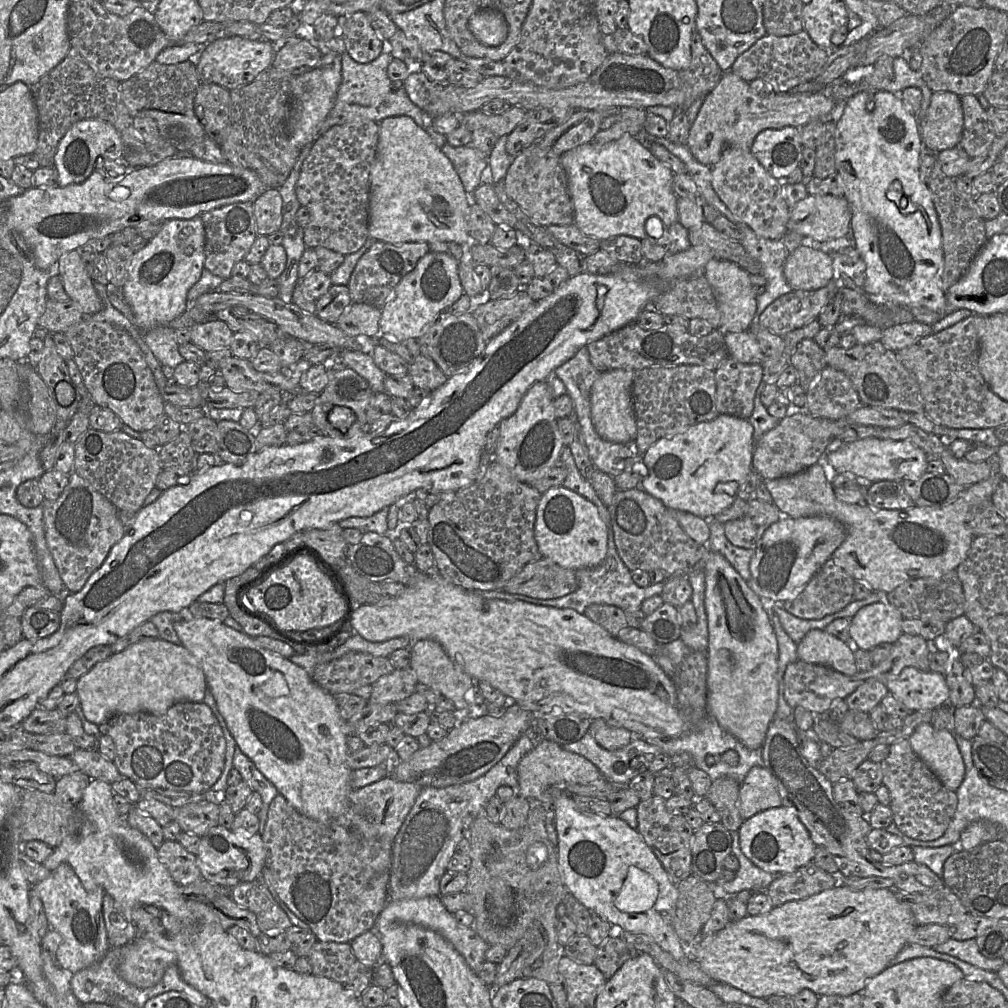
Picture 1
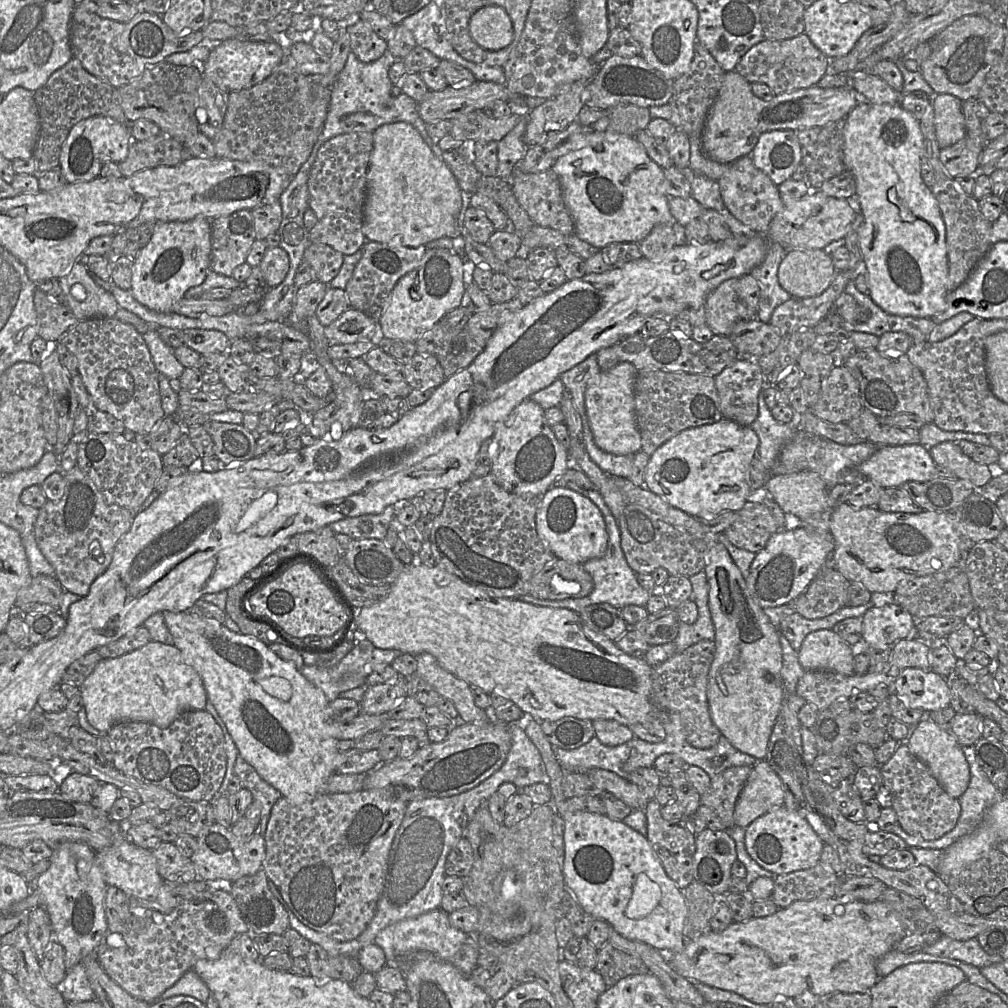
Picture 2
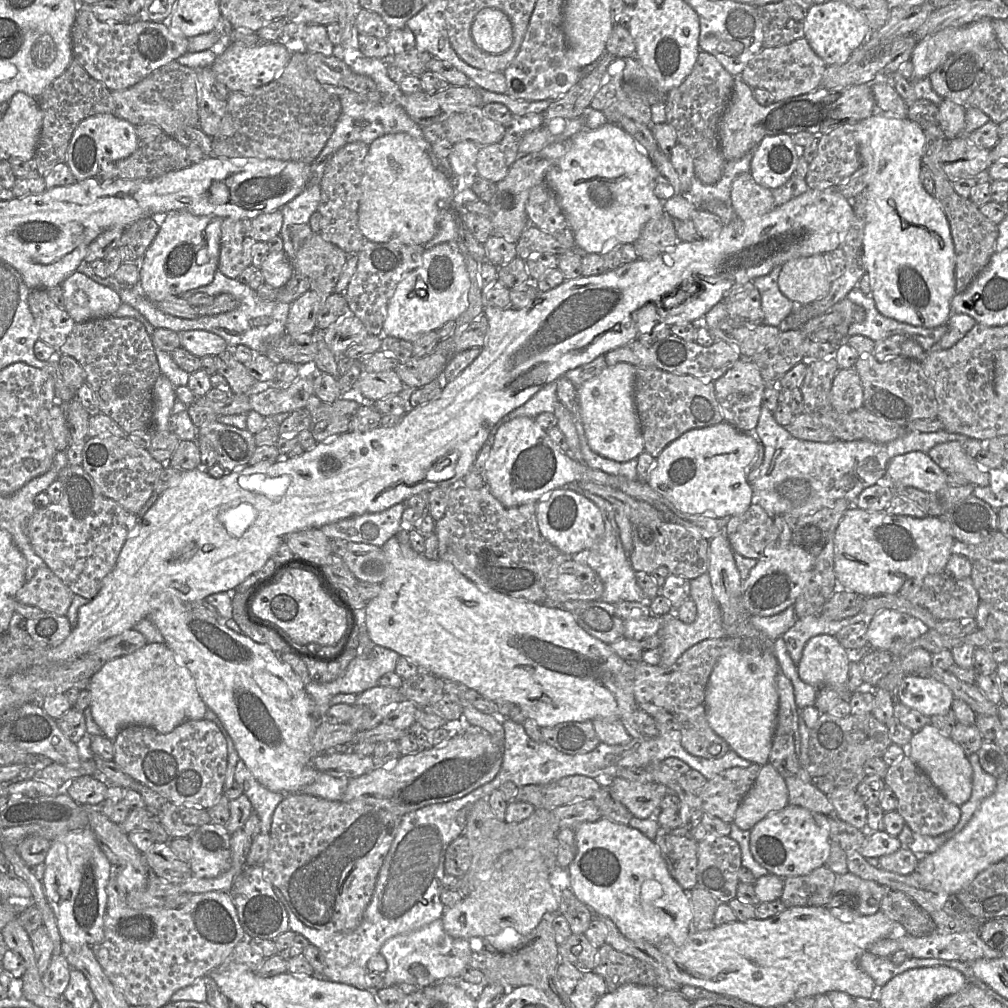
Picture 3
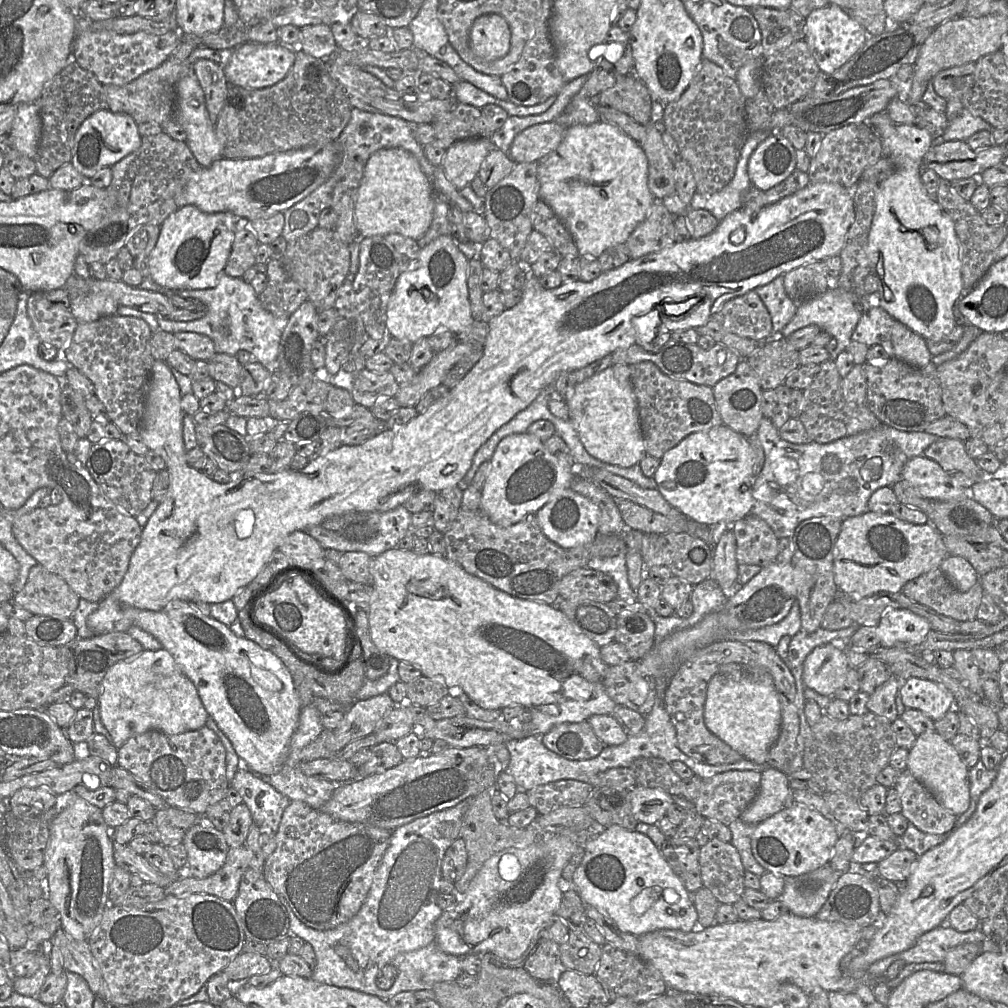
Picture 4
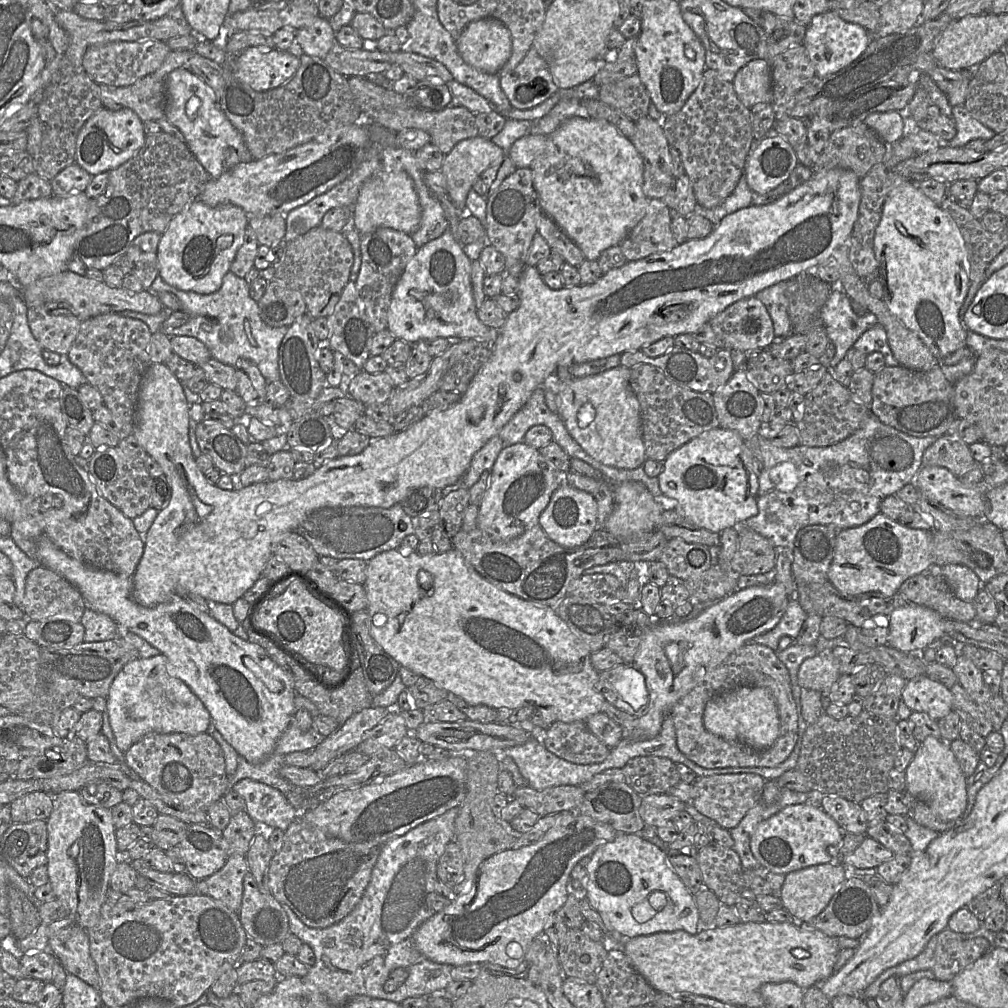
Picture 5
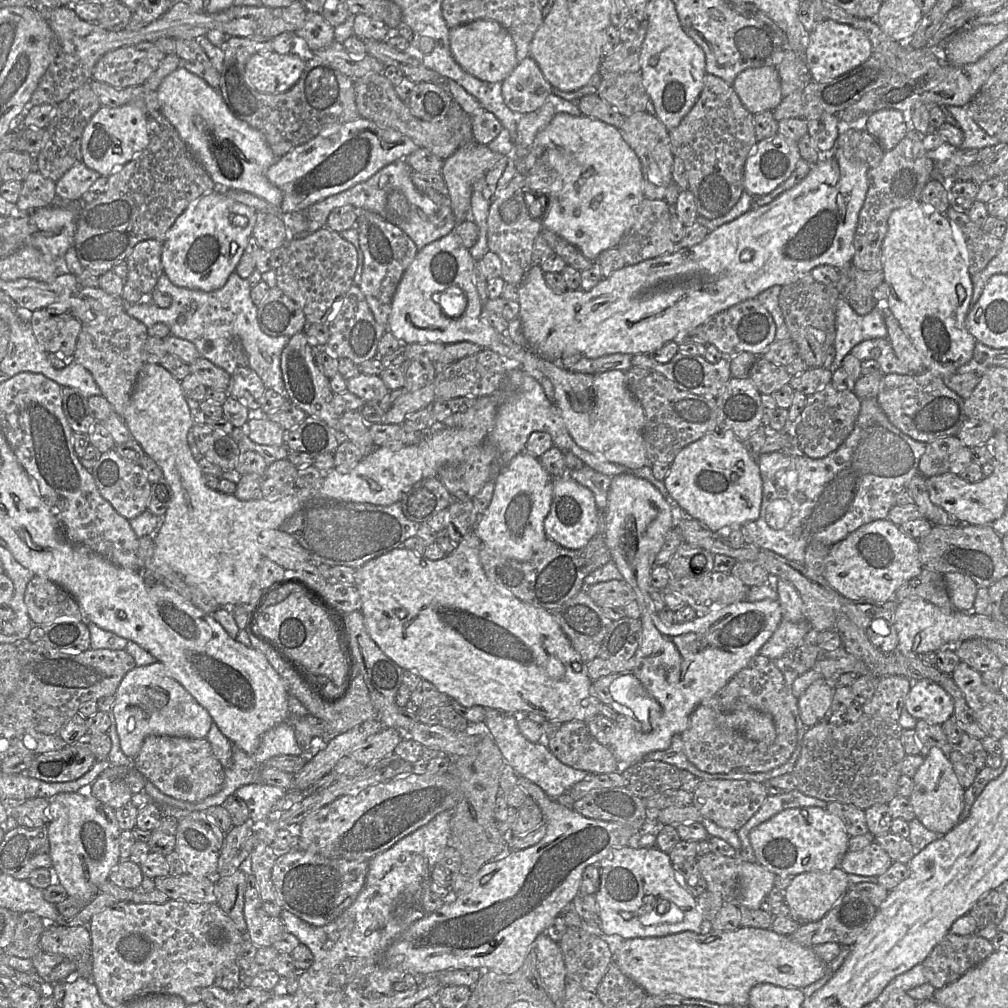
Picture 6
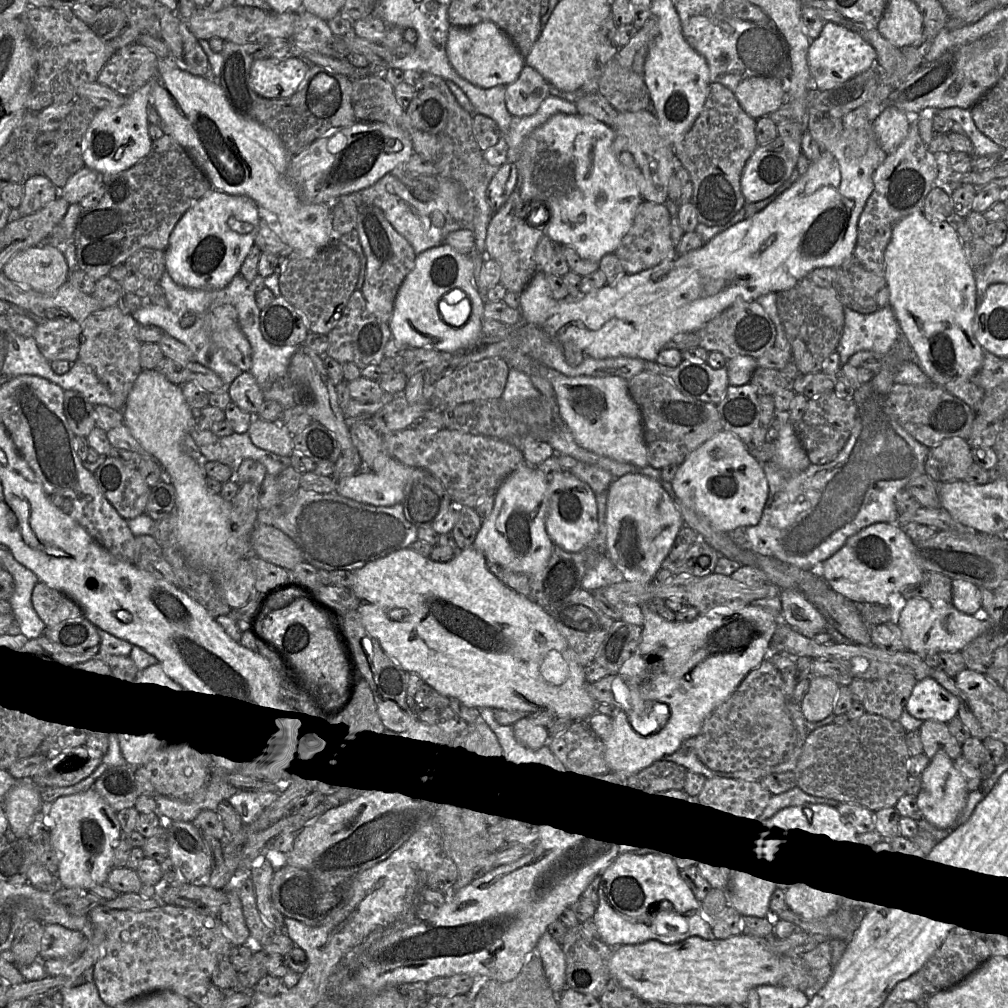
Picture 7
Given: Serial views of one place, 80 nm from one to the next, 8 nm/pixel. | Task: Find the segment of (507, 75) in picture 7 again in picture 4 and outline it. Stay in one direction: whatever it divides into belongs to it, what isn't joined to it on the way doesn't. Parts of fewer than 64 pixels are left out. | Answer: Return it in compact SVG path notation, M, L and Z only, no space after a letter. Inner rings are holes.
M499 14L478 17L470 30L470 46L476 56L487 61L504 57L511 46L507 21Z

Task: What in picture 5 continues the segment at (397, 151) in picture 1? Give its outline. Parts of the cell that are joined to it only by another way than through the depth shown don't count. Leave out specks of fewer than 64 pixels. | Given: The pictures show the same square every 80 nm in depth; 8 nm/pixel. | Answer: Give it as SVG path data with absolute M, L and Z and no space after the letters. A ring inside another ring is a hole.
M403 171L378 173L367 179L353 206L354 228L365 235L378 228L391 228L408 235L420 224L421 209L412 179Z

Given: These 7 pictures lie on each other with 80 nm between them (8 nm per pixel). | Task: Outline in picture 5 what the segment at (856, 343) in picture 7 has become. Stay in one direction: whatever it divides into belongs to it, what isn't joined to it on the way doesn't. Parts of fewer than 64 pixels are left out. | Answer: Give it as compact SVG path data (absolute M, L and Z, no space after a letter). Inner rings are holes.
M832 291L820 311L824 329L835 345L835 354L830 367L835 366L846 356L857 339L869 328L878 324L873 313L857 316L851 308L851 300L845 292Z

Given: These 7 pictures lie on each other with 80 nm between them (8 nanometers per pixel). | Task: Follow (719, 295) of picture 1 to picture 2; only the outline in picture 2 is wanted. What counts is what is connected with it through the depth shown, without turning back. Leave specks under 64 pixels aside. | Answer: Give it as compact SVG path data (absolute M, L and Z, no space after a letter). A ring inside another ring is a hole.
M737 278L722 282L706 300L706 325L714 335L728 337L734 325L742 320L737 311L737 282Z

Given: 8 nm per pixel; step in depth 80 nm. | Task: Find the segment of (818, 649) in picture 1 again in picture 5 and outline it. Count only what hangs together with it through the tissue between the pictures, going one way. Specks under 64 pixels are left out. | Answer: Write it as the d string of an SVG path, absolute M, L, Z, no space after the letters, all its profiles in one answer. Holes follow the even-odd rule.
M824 649L803 661L798 672L798 684L802 689L821 692L823 698L827 699L840 676L832 649Z

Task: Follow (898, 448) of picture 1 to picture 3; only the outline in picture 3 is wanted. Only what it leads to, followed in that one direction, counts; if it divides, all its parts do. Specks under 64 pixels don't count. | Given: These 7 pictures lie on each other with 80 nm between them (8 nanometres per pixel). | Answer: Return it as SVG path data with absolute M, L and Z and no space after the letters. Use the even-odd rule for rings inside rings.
M921 451L893 457L887 465L885 481L893 488L912 486L926 492L936 492L948 485L944 470Z

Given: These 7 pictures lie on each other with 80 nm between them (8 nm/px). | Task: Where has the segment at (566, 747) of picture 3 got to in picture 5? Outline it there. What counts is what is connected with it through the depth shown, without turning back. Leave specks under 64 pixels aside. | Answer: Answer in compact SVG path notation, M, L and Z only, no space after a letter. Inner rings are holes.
M586 721L554 722L543 734L543 744L556 756L575 764L603 762L610 753L587 727Z

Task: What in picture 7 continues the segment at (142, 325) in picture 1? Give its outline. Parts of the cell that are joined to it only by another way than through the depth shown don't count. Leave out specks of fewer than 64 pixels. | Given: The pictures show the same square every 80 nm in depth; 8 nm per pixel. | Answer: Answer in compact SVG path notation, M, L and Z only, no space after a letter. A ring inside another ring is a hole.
M211 189L183 214L171 232L165 250L166 271L176 284L186 288L226 287L255 244L260 219L260 208L251 198Z

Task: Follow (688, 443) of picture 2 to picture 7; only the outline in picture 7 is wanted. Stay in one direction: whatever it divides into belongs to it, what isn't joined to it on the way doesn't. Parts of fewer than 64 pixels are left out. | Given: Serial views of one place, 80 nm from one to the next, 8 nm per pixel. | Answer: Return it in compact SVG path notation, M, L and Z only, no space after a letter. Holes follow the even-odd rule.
M722 430L695 449L671 481L678 498L704 515L720 531L759 523L768 498L769 486L763 464L752 457L742 440Z

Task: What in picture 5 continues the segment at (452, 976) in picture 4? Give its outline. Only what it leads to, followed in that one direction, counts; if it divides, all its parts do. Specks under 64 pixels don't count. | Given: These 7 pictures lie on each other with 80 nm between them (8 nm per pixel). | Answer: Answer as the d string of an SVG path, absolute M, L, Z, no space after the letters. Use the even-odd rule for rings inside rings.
M425 958L417 964L407 967L408 977L391 995L388 995L387 1000L401 1003L406 998L419 994L423 996L433 992L442 992L453 981L452 968L451 965L433 962Z

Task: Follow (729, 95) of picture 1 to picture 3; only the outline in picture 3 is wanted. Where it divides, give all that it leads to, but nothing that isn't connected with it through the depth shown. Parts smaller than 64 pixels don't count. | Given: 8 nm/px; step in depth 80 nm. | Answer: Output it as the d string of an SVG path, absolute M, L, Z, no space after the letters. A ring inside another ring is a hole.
M735 77L731 99L718 126L722 154L726 161L737 160L755 150L766 136L799 132L822 135L842 124L856 124L877 112L872 84L853 85L841 90L818 87L810 93L762 106L756 101L753 89L742 78Z

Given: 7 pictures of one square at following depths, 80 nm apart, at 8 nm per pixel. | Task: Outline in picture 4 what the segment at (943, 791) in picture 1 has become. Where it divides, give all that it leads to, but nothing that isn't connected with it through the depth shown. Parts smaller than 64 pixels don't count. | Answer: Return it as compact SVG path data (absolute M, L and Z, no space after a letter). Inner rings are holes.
M907 769L900 772L894 788L901 798L901 813L920 831L943 834L954 829L957 816L945 809Z

